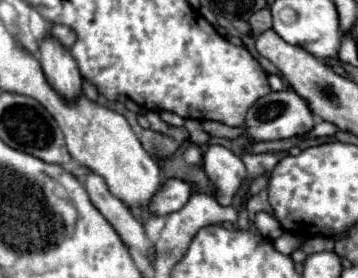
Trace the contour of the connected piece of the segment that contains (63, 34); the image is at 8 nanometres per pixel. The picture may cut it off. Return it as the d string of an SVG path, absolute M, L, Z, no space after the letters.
M55 24L55 26L51 26L49 32L51 32L49 36L51 36L53 40L61 42L65 48L71 48L71 46L75 44L75 32L71 32L71 28L67 28L67 26Z

